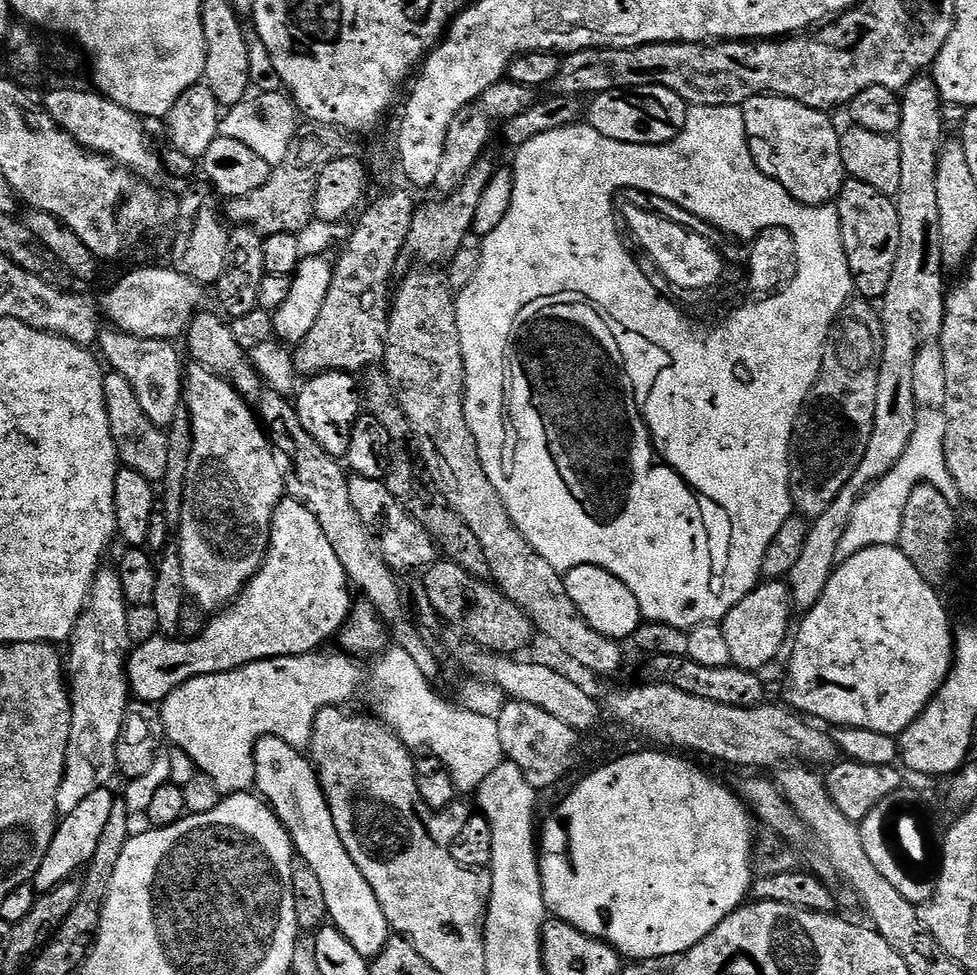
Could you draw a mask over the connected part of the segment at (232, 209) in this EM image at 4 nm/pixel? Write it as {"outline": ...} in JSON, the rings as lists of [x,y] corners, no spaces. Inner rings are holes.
{"outline":[[[320,132],[297,135],[280,165],[273,167],[266,186],[245,196],[225,199],[222,216],[232,226],[254,226],[261,236],[298,233],[314,220],[314,190],[320,169],[338,155],[336,140]]]}

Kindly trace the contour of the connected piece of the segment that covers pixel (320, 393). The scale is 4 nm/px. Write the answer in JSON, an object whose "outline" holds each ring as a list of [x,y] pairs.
{"outline":[[[324,372],[320,376],[307,377],[299,385],[298,391],[295,393],[294,407],[300,419],[300,425],[306,430],[306,434],[310,434],[310,438],[314,438],[314,442],[328,456],[344,458],[348,455],[352,427],[355,426],[362,412],[362,396],[358,391],[358,384],[356,388],[356,380],[357,377],[355,375],[346,372]]]}

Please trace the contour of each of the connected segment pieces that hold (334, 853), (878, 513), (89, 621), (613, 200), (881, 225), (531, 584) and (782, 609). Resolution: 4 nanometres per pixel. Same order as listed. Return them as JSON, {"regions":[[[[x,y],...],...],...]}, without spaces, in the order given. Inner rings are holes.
{"regions":[[[[264,736],[254,746],[254,774],[255,791],[263,797],[290,834],[295,855],[318,878],[325,898],[327,919],[343,934],[346,942],[350,942],[350,946],[358,950],[358,954],[362,954],[365,958],[375,958],[390,938],[388,920],[382,914],[382,906],[378,906],[374,890],[370,890],[370,882],[362,878],[362,870],[354,866],[354,858],[346,854],[346,846],[342,846],[342,838],[338,838],[338,830],[334,830],[334,820],[324,798],[324,791],[320,789],[320,781],[316,777],[316,769],[313,768],[311,759],[301,749],[290,746],[290,742],[282,742],[282,738]]],[[[924,422],[917,423],[906,450],[892,469],[872,485],[854,506],[850,526],[846,526],[846,534],[842,534],[842,542],[838,542],[838,551],[834,553],[836,565],[846,562],[846,558],[854,558],[854,554],[863,548],[899,545],[906,501],[920,484],[929,484],[947,497],[951,497],[956,490],[946,466],[943,431]]],[[[97,572],[88,590],[88,603],[68,641],[68,656],[66,652],[72,712],[67,762],[56,799],[56,811],[62,816],[73,813],[87,795],[107,787],[117,775],[118,738],[121,737],[122,722],[130,703],[126,679],[127,658],[132,649],[127,630],[128,610],[129,604],[123,598],[118,572]]],[[[636,176],[636,184],[616,184],[616,188],[608,192],[608,220],[612,220],[612,232],[616,232],[616,244],[620,244],[620,252],[628,256],[628,264],[632,264],[636,272],[640,272],[640,280],[644,280],[644,284],[652,288],[652,296],[656,296],[656,300],[664,300],[664,304],[668,304],[668,308],[672,308],[672,312],[676,312],[676,316],[684,320],[684,328],[692,328],[692,332],[720,332],[720,328],[724,328],[724,324],[728,324],[728,320],[732,320],[736,312],[744,312],[744,308],[760,308],[760,304],[768,304],[768,300],[780,300],[780,296],[784,296],[784,292],[792,288],[793,284],[780,282],[774,284],[772,288],[750,290],[750,250],[756,248],[756,244],[766,232],[772,232],[776,226],[780,226],[792,238],[792,246],[798,247],[796,232],[792,232],[788,224],[764,224],[764,228],[756,228],[752,236],[736,236],[736,232],[728,232],[728,228],[720,228],[720,224],[712,224],[708,216],[700,216],[700,212],[696,212],[692,204],[680,204],[680,200],[672,200],[672,196],[664,196],[664,192],[656,188],[656,180],[660,180],[660,176]],[[626,208],[634,208],[636,212],[642,214],[656,214],[666,222],[670,222],[672,226],[680,228],[682,232],[688,232],[690,236],[702,240],[712,250],[714,256],[720,256],[720,276],[712,284],[698,288],[690,288],[674,282],[666,272],[656,268],[656,264],[660,262],[652,262],[638,248],[624,220]]],[[[848,178],[834,201],[834,207],[840,219],[842,246],[850,266],[852,287],[863,299],[879,302],[884,299],[886,286],[890,286],[890,274],[898,254],[900,227],[896,201],[874,190],[874,186],[866,186],[866,182]]],[[[436,270],[412,271],[416,272],[410,273],[401,282],[400,289],[397,292],[395,289],[390,300],[388,337],[382,372],[392,385],[404,411],[404,417],[408,419],[415,451],[423,467],[424,464],[428,467],[427,475],[438,485],[438,490],[446,498],[446,502],[458,514],[458,518],[462,518],[466,526],[470,526],[474,538],[478,538],[478,546],[482,546],[486,554],[491,583],[500,589],[503,596],[510,598],[514,606],[522,609],[539,635],[541,632],[558,651],[565,652],[578,667],[585,668],[596,676],[612,676],[624,664],[624,652],[620,649],[623,647],[615,640],[598,635],[580,617],[578,610],[570,602],[570,594],[566,594],[561,573],[556,572],[554,566],[546,562],[546,558],[542,558],[529,546],[524,535],[508,517],[508,511],[498,490],[494,490],[490,478],[486,478],[476,443],[464,417],[464,359],[456,325],[456,301],[448,287],[447,279]]],[[[769,580],[756,585],[738,606],[726,613],[722,621],[726,647],[730,650],[730,658],[735,667],[747,672],[759,673],[780,652],[790,636],[788,623],[794,617],[792,596],[788,593],[788,585],[784,580]]]]}

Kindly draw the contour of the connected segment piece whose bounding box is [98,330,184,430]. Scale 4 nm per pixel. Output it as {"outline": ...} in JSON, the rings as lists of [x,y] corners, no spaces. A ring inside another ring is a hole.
{"outline":[[[104,330],[98,341],[99,355],[106,361],[107,367],[113,372],[122,374],[126,382],[138,396],[138,403],[142,406],[146,418],[154,422],[154,426],[168,429],[174,422],[174,414],[182,407],[182,393],[184,390],[184,376],[180,356],[176,353],[177,345],[167,340],[154,338],[138,338],[129,332],[119,330]]]}

